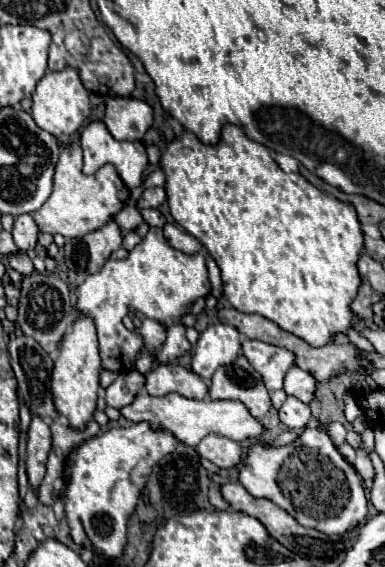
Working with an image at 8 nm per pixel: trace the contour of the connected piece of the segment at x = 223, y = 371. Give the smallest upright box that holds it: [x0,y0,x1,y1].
[210,354,270,418]

